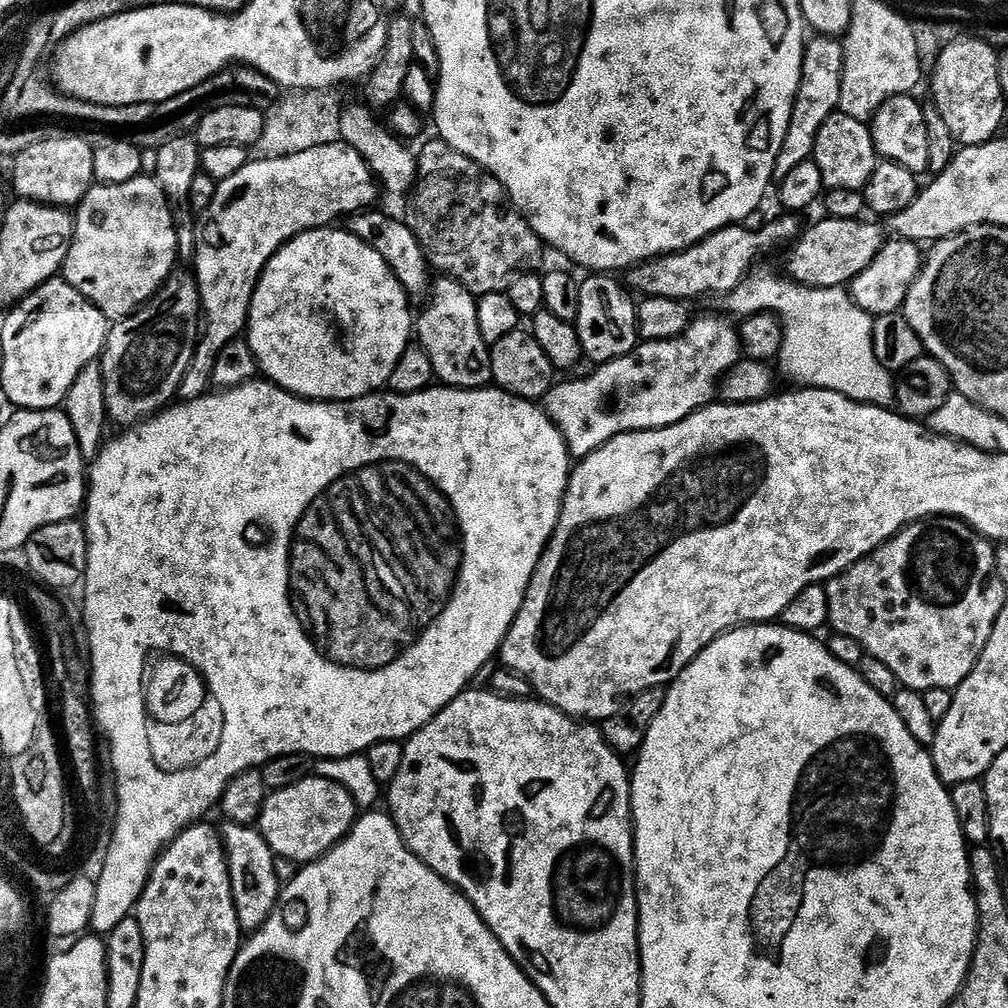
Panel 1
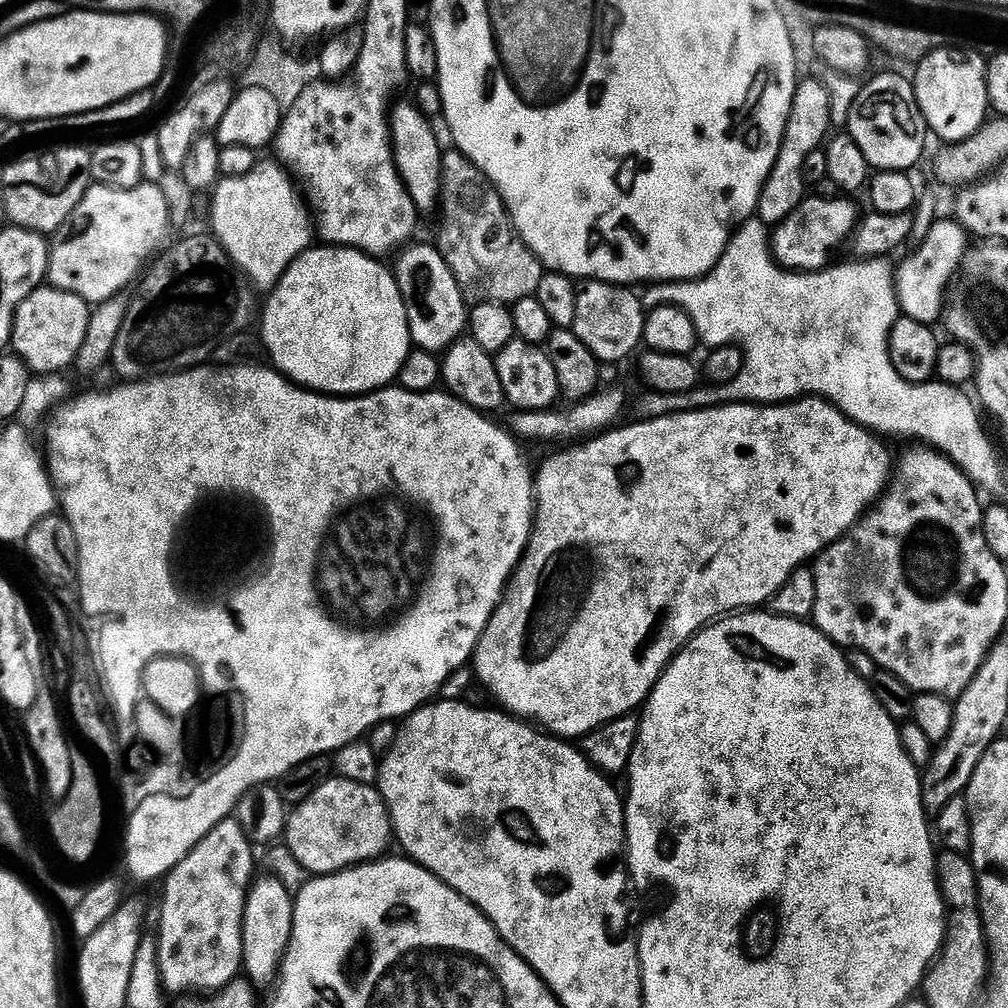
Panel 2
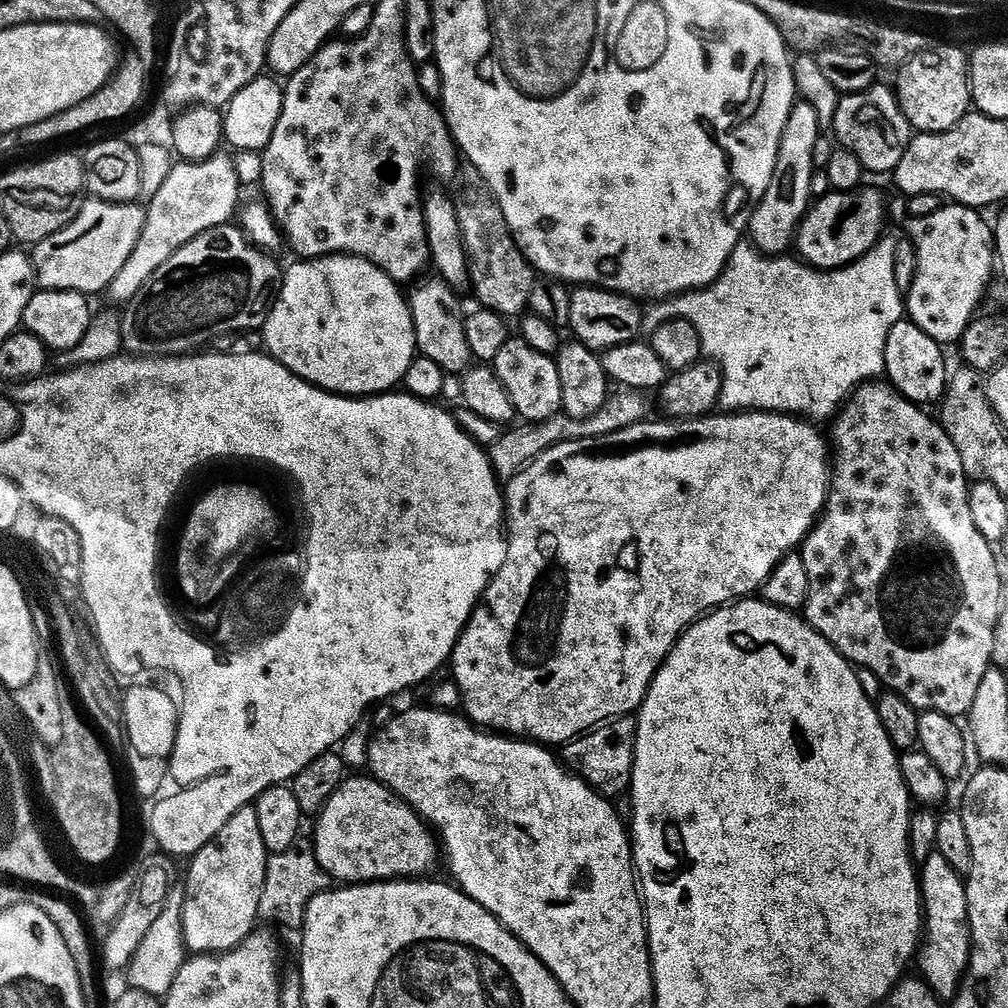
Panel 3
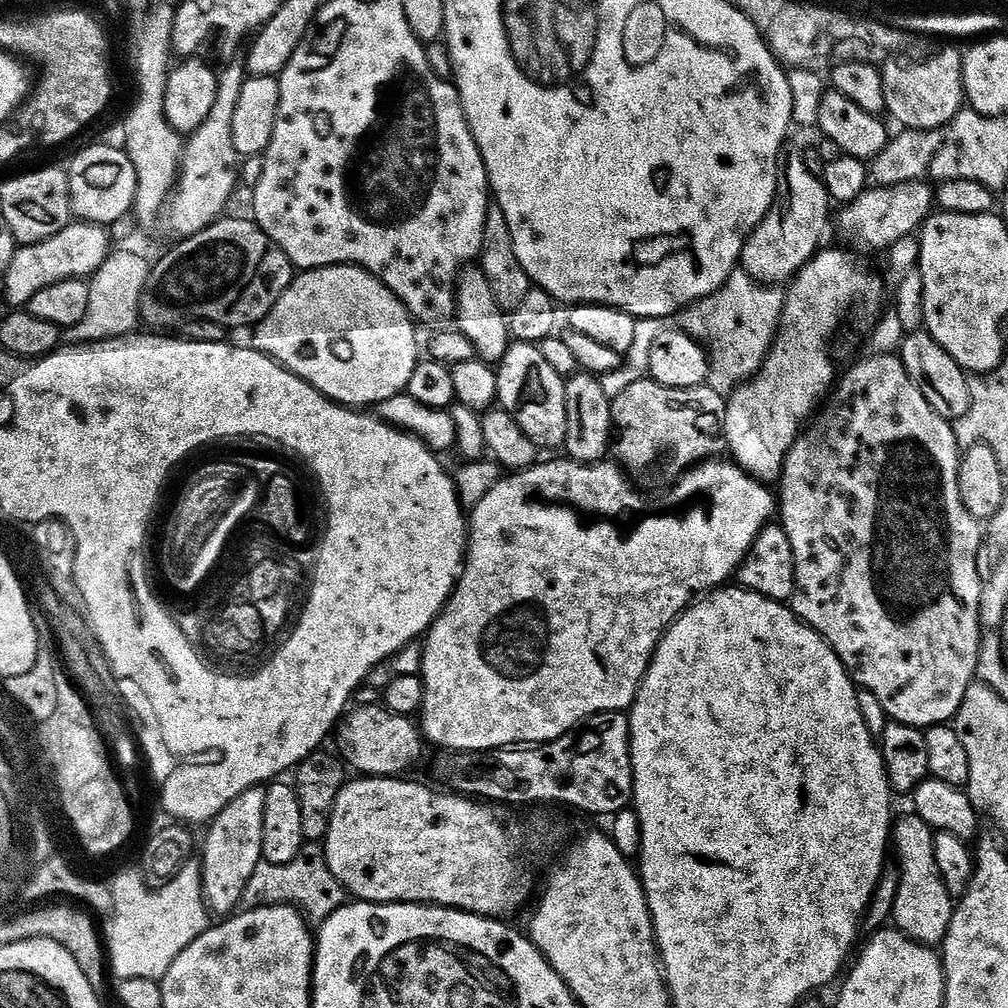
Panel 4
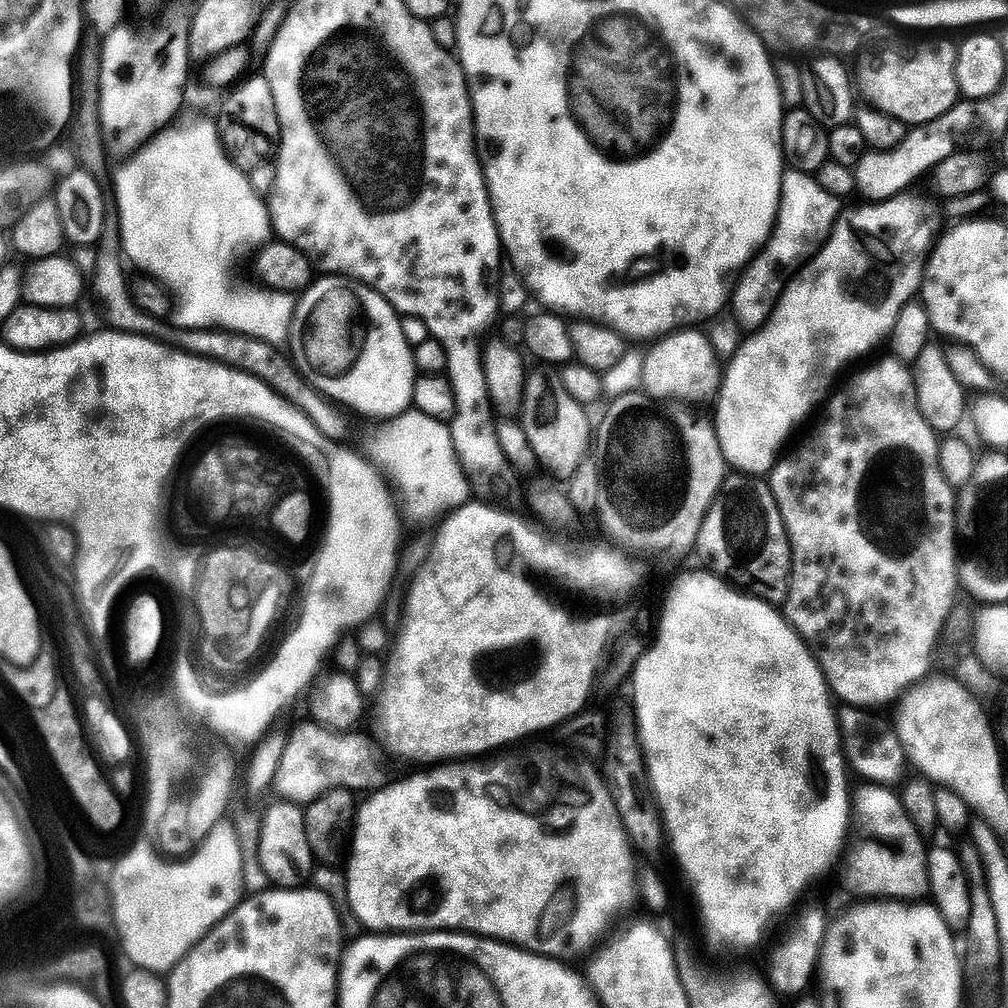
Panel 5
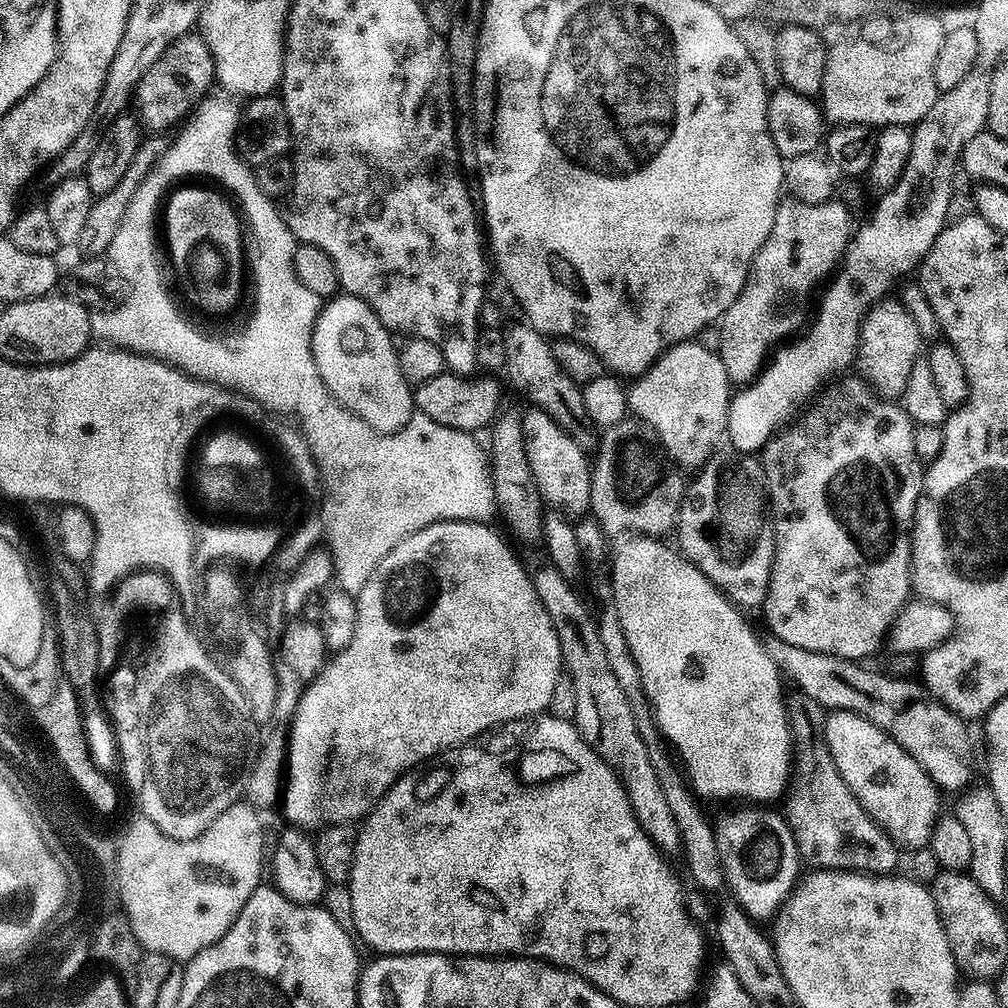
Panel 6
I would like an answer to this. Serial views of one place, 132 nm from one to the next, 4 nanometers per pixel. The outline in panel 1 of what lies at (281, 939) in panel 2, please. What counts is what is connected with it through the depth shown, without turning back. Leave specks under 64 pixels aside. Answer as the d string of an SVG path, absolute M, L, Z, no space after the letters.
M225 823L222 828L224 851L228 853L228 869L230 870L230 886L234 906L238 914L240 931L244 934L257 932L270 918L280 901L282 884L275 874L277 855L270 850L266 838L260 833L259 827L251 824Z

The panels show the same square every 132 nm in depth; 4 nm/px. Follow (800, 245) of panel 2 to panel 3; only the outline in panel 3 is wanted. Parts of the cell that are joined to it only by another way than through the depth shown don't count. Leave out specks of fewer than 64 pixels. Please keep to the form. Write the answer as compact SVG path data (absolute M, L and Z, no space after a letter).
M861 187L855 192L837 192L821 196L809 207L808 213L800 223L794 241L795 251L800 251L799 259L817 270L844 268L847 264L855 264L872 251L880 243L884 232L884 196L876 188Z

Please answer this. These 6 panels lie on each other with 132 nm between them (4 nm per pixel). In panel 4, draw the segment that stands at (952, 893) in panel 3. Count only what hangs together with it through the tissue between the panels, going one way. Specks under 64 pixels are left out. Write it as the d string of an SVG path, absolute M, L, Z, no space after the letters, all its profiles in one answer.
M909 814L901 820L899 817L894 824L894 848L900 851L898 863L901 866L901 885L891 915L895 927L919 944L943 945L950 930L954 898L950 890L946 890L938 861L934 859L934 829L918 815Z

